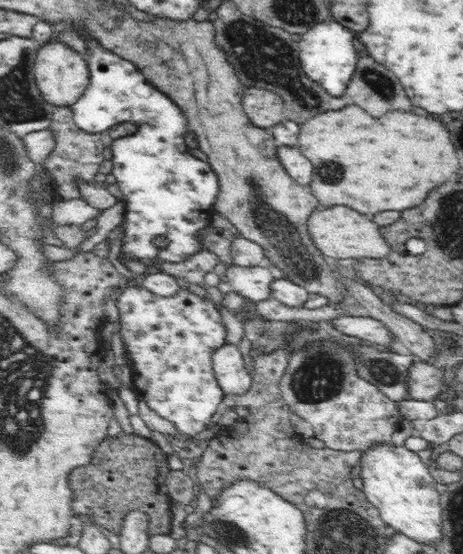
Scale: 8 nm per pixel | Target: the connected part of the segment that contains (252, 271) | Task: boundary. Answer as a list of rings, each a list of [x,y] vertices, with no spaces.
[[[235,264],[227,267],[224,279],[231,284],[233,292],[256,303],[272,297],[272,285],[275,283],[275,270],[263,264],[257,267],[239,267]]]

